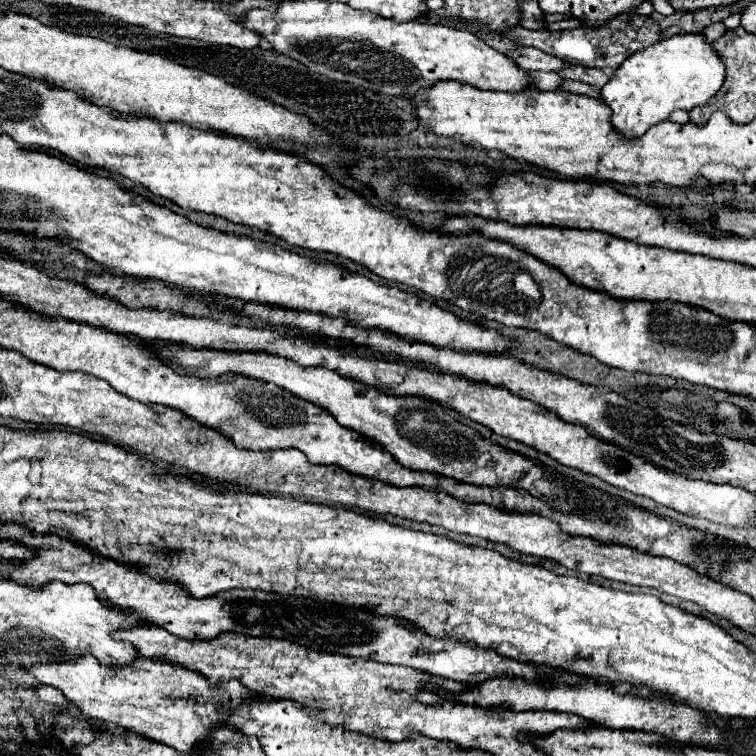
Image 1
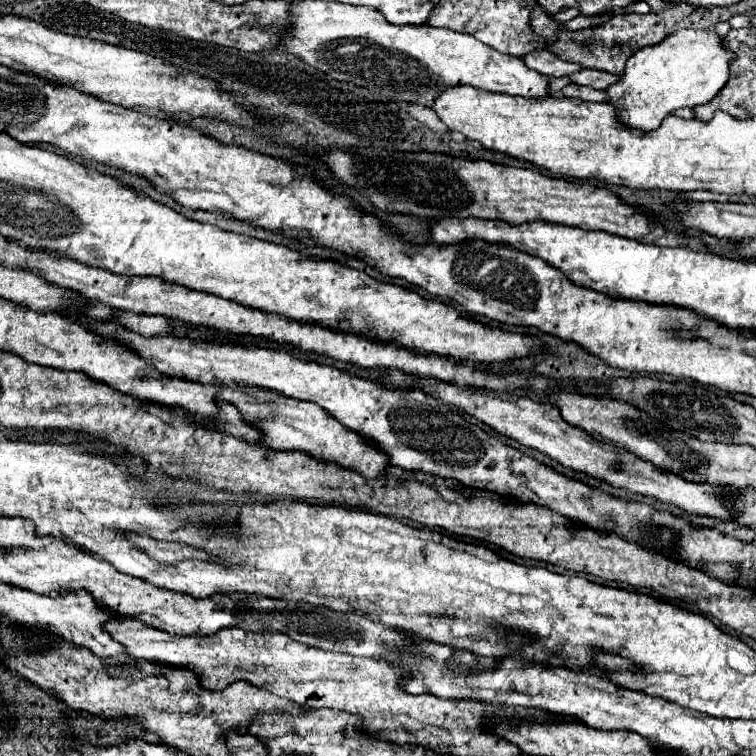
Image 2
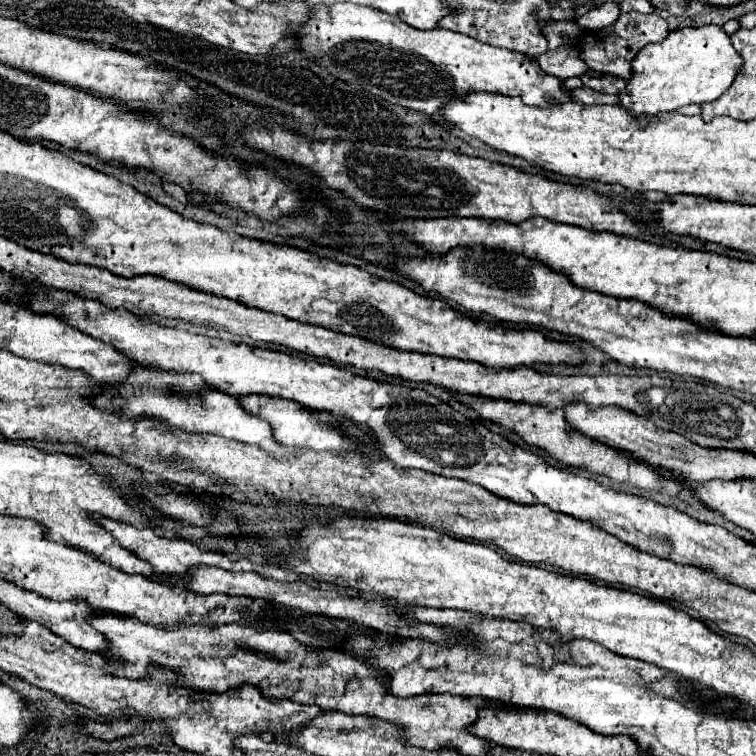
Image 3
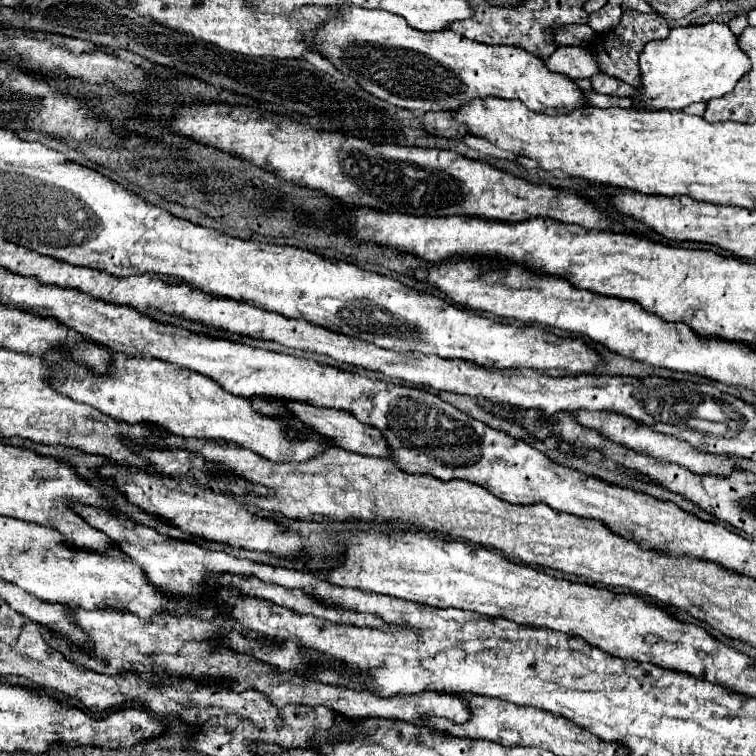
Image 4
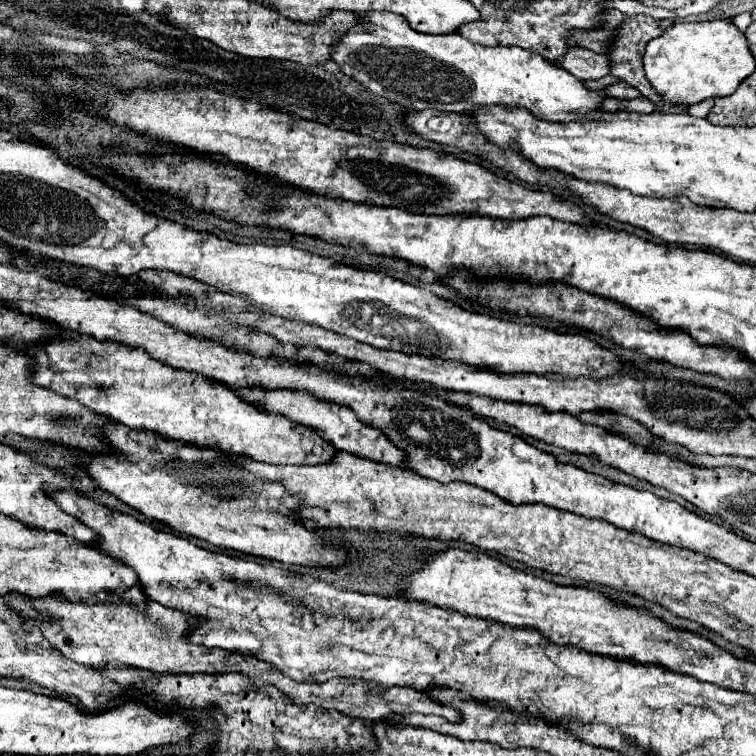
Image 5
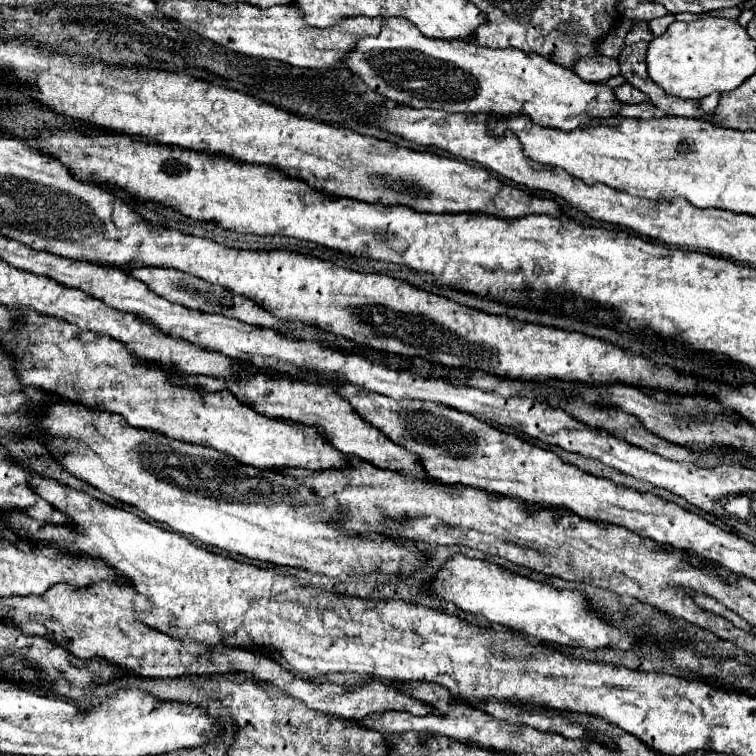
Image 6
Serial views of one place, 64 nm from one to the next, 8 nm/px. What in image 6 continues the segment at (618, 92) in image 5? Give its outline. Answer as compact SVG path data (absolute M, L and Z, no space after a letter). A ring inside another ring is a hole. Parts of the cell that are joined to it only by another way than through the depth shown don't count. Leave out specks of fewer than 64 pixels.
M624 82L624 84L622 84L622 86L618 86L618 88L614 88L614 94L616 94L616 98L618 98L620 102L626 102L626 104L640 104L640 102L648 102L648 100L646 100L646 96L644 96L638 88L630 86L628 82Z

